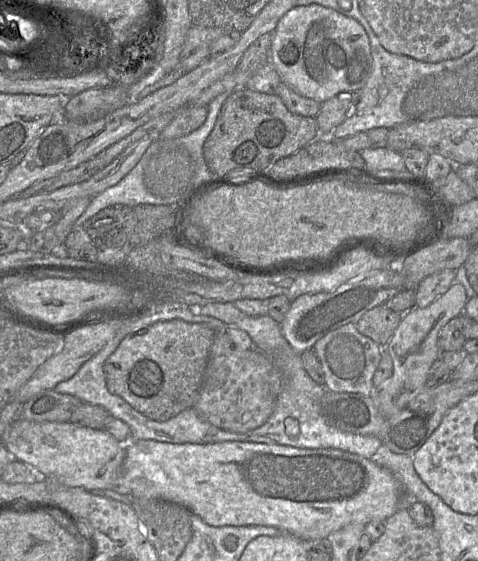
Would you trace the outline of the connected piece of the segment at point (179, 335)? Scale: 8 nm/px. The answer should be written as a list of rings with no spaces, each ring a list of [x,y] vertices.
[[[181,319],[155,322],[137,332],[128,334],[104,364],[108,391],[126,401],[133,409],[149,419],[163,422],[194,406],[215,332],[203,323]]]

